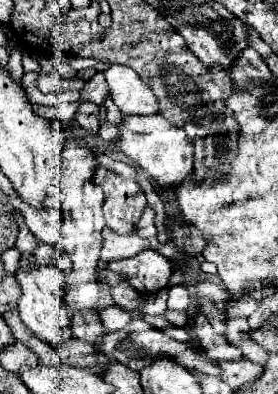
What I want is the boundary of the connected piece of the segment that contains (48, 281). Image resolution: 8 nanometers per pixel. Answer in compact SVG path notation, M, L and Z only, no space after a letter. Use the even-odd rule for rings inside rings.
M36 268L34 272L16 272L18 284L22 288L22 296L18 300L18 308L20 308L20 320L30 328L30 332L46 342L52 348L62 348L70 338L72 338L72 330L70 330L70 316L68 316L68 308L64 304L64 276L58 268Z

